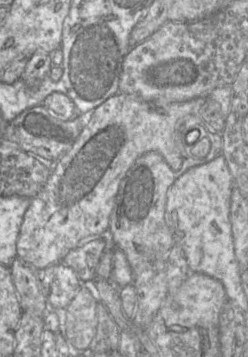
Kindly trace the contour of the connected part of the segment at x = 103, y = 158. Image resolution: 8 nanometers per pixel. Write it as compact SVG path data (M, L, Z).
M225 85L214 89L206 97L185 102L145 101L121 92L108 98L84 118L84 126L72 148L54 163L45 186L31 199L16 243L17 257L41 272L50 265L62 262L69 251L85 241L107 236L120 182L135 161L145 153L155 151L163 156L172 170L179 170L182 158L176 144L175 128L178 121L187 115L198 114L207 99L216 101L220 105L221 115L226 118L231 108L232 94L232 86Z

